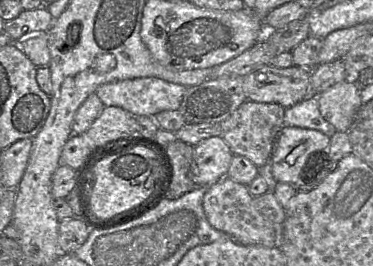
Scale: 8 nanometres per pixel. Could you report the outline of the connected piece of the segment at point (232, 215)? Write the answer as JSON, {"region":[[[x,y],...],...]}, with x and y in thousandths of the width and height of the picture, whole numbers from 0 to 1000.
{"region":[[[603,662],[552,707],[542,774],[560,838],[638,914],[708,929],[740,925],[735,842],[686,786],[681,737],[670,729],[662,695],[630,684]]]}

